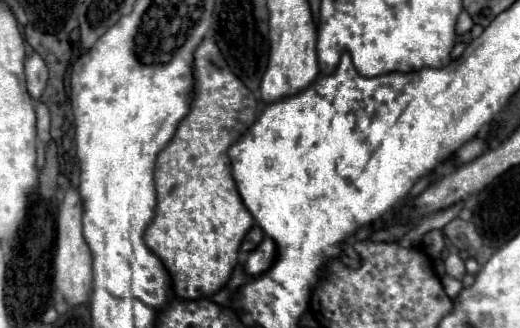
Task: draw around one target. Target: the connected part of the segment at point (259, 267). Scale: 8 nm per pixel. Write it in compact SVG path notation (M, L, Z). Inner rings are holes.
M266 236L262 240L262 244L248 256L248 260L246 260L246 272L248 274L254 274L254 276L266 272L274 264L276 254L278 254L278 250L276 250L274 240Z

